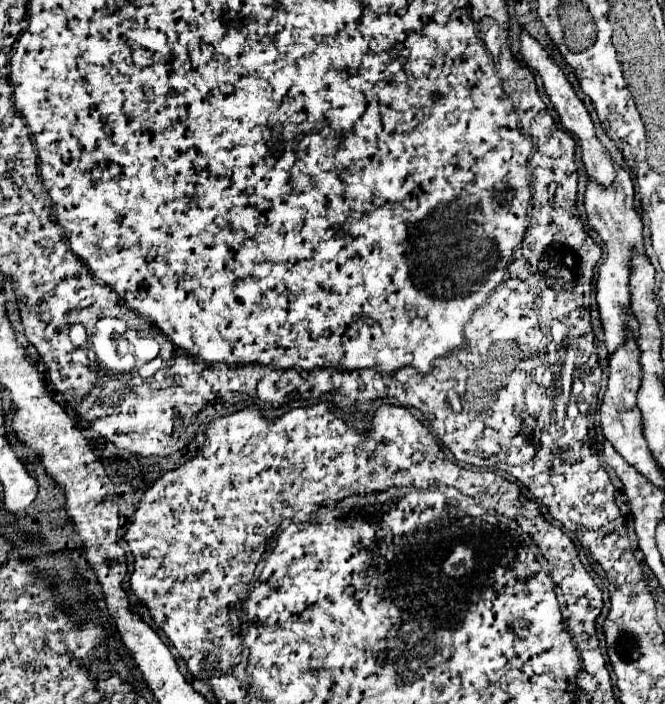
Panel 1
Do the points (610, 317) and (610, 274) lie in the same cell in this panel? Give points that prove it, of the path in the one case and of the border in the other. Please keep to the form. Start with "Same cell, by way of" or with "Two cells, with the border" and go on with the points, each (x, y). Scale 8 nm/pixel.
Same cell, by way of (608, 295)

